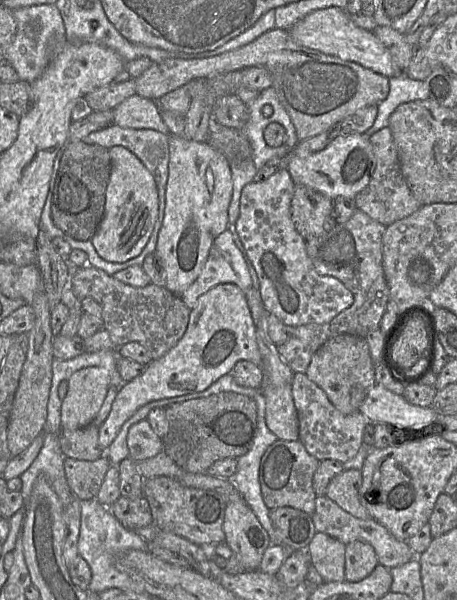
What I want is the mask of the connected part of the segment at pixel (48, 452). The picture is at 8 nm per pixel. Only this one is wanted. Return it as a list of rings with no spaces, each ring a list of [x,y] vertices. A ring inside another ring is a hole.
[[[44,430],[43,446],[37,458],[19,477],[22,481],[21,493],[24,498],[24,507],[25,499],[29,498],[33,484],[39,476],[49,481],[63,507],[69,504],[73,494],[67,483],[63,462],[64,453],[60,448],[58,436]]]

